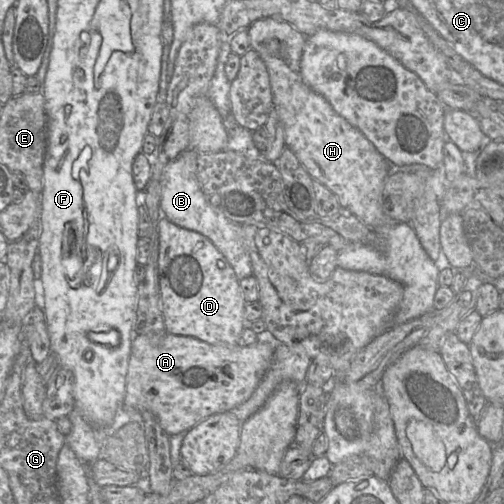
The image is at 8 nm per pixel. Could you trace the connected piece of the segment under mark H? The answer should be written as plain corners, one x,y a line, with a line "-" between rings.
271,17
256,20
247,31
251,48
259,54
269,74
273,109
283,126
285,146
294,153
312,179
324,185
337,197
344,213
355,215
371,229
380,229
395,223
384,213
381,205
384,183
395,168
360,130
337,114
322,95
304,83
300,74
300,59
306,36
289,23

